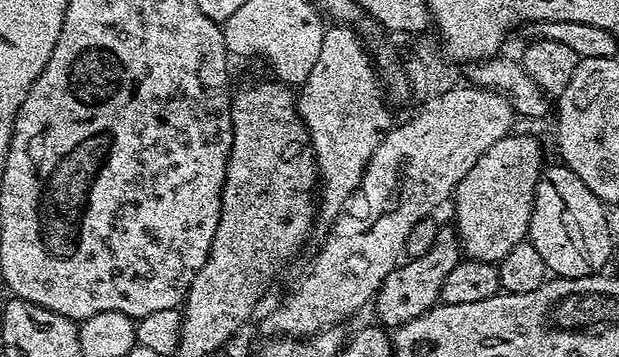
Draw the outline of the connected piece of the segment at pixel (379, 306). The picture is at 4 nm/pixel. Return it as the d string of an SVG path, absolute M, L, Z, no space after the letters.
M440 224L437 239L433 239L433 247L429 247L425 255L404 260L401 267L395 268L387 276L385 283L381 283L373 302L373 310L380 317L378 320L387 327L404 325L409 323L409 319L417 319L417 315L425 315L425 311L440 304L439 296L441 289L445 287L445 279L449 279L453 267L459 265L463 256L463 246L459 244L454 224Z

